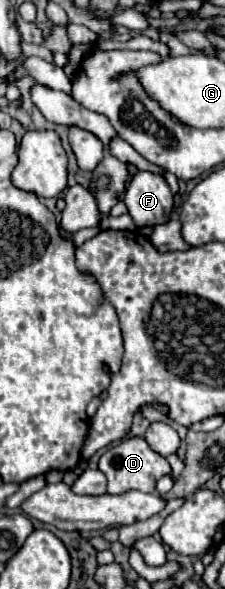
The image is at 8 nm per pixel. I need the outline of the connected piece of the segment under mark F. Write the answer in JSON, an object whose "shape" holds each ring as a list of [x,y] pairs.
{"shape":[[[138,172],[132,176],[126,188],[124,204],[128,206],[128,214],[140,230],[168,222],[174,210],[174,196],[162,176]]]}

